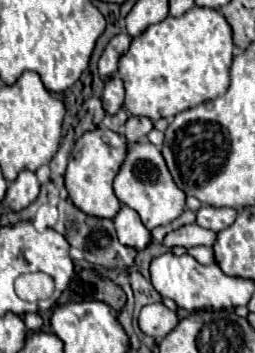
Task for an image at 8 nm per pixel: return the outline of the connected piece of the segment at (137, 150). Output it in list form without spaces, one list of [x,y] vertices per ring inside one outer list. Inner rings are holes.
[[[134,143],[128,149],[128,155],[114,179],[114,191],[120,203],[134,209],[140,215],[146,229],[150,231],[154,227],[172,223],[176,217],[182,215],[184,205],[186,205],[184,191],[180,191],[176,183],[172,181],[172,175],[164,163],[162,153],[152,143]]]

